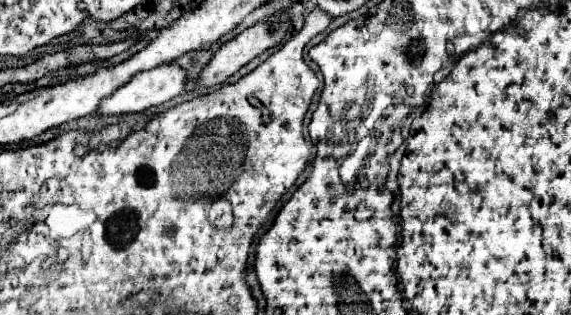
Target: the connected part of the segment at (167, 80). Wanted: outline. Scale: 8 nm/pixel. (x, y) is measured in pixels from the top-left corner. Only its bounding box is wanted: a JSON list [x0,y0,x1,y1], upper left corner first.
[98,64,188,116]

